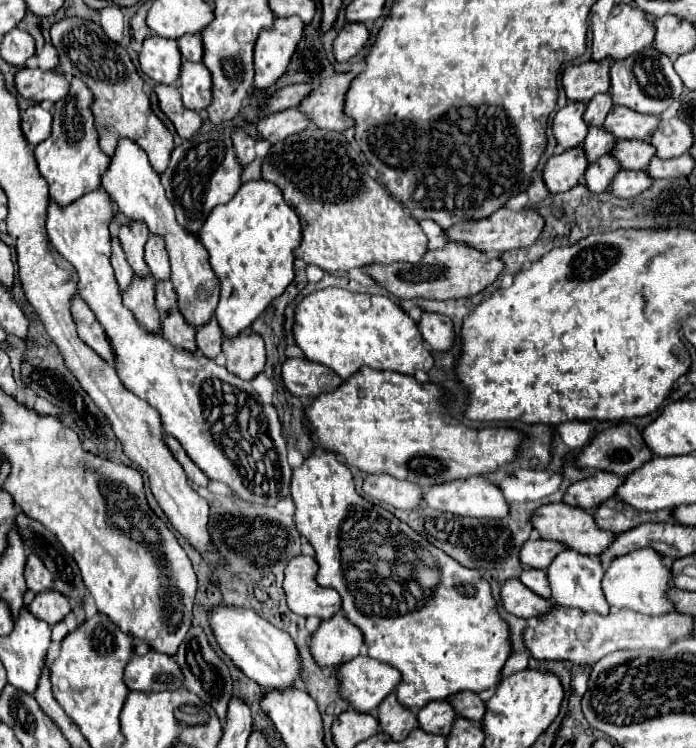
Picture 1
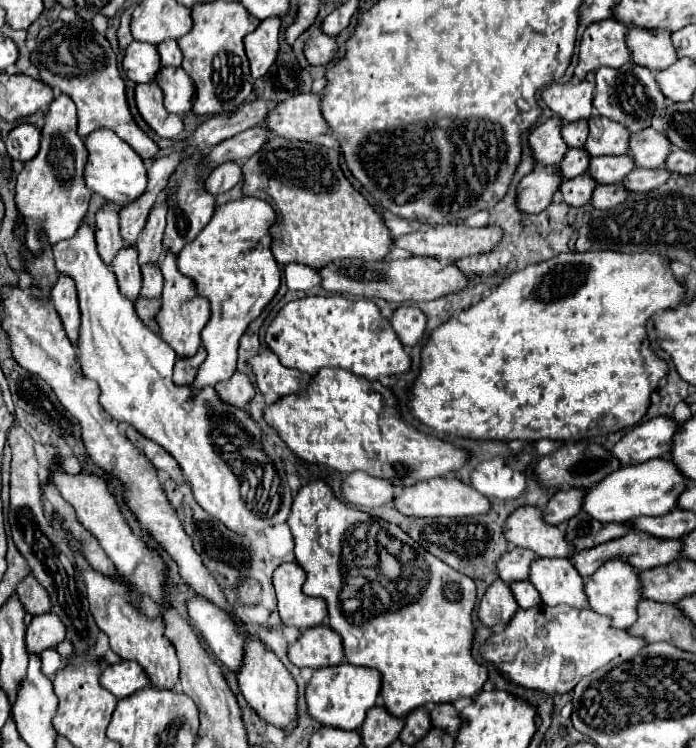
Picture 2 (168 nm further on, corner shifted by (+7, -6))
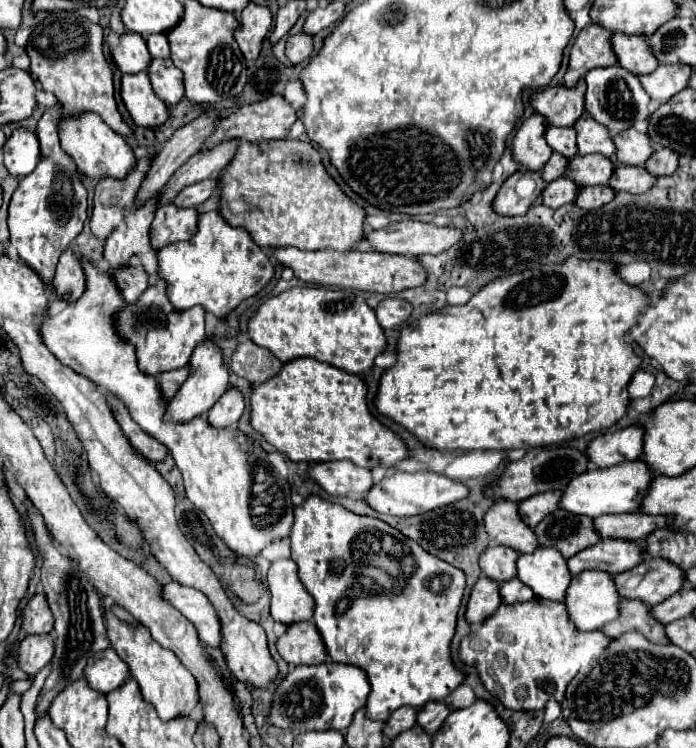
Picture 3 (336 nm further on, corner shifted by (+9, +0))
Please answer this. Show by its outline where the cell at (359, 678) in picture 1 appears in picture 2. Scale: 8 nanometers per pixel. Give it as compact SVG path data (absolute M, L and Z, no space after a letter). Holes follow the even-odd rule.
M341 663L337 667L323 667L313 671L311 681L305 689L305 701L309 715L325 725L325 727L337 727L345 731L355 731L365 721L365 713L377 703L381 689L381 675L377 669L365 669L365 667L353 667L349 663Z

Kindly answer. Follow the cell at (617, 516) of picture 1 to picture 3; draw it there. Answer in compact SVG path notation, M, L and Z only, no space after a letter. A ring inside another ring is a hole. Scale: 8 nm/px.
M557 509L555 513L547 515L535 527L535 535L541 547L555 547L565 559L601 541L591 517L571 515L563 509Z

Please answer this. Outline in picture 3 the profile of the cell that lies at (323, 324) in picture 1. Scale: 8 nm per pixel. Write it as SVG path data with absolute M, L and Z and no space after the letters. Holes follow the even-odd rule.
M293 287L267 299L249 321L249 337L283 363L299 357L313 357L355 375L373 367L375 357L387 349L385 331L363 295L353 295L349 299L347 291L325 287Z

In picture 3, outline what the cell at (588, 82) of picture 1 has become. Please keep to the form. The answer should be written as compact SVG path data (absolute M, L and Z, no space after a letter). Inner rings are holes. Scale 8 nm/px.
M581 79L575 87L547 87L531 95L531 105L547 117L549 125L557 127L573 127L575 121L585 111L585 79Z

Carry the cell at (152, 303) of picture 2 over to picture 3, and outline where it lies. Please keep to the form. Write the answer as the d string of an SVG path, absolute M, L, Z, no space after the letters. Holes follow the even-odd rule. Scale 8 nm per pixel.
M139 265L125 267L123 271L113 271L113 275L115 275L115 283L121 289L125 303L129 303L129 305L135 303L137 297L149 287L149 283L147 283L149 277L143 271L143 267L139 267Z

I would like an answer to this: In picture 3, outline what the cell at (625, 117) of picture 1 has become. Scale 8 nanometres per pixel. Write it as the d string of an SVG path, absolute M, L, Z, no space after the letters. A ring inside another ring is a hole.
M587 111L577 119L573 125L577 131L577 147L579 155L589 155L589 153L599 153L605 157L611 157L615 153L615 143L611 139L611 133L607 127L597 123Z

